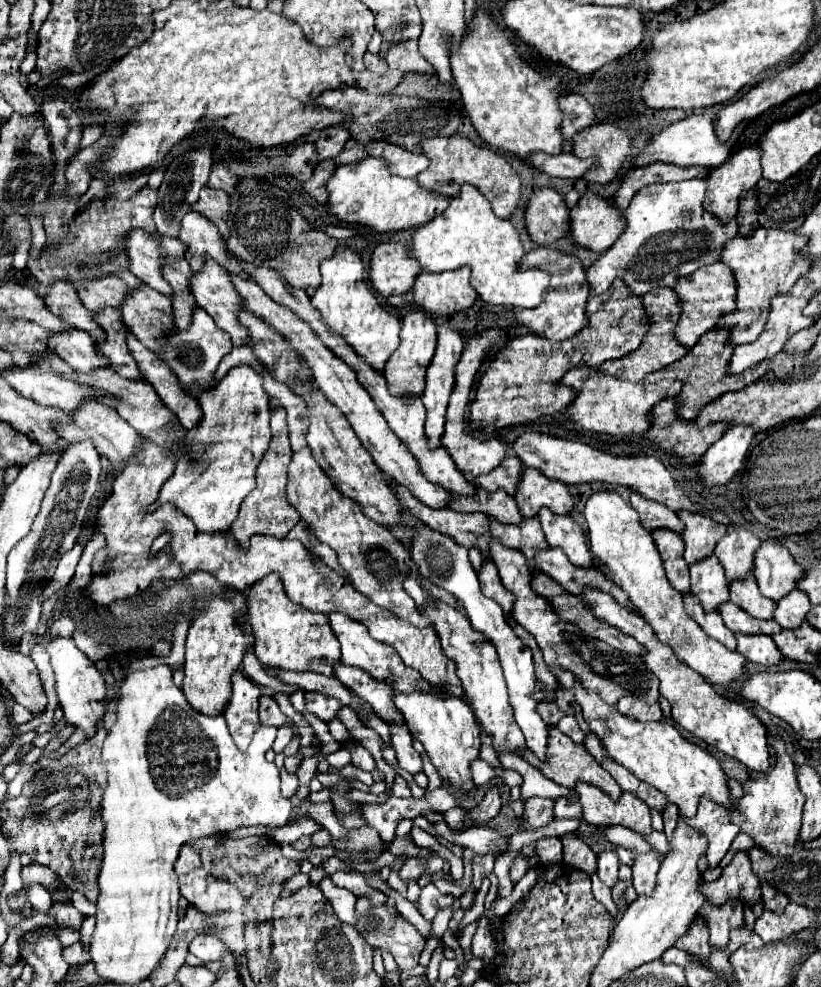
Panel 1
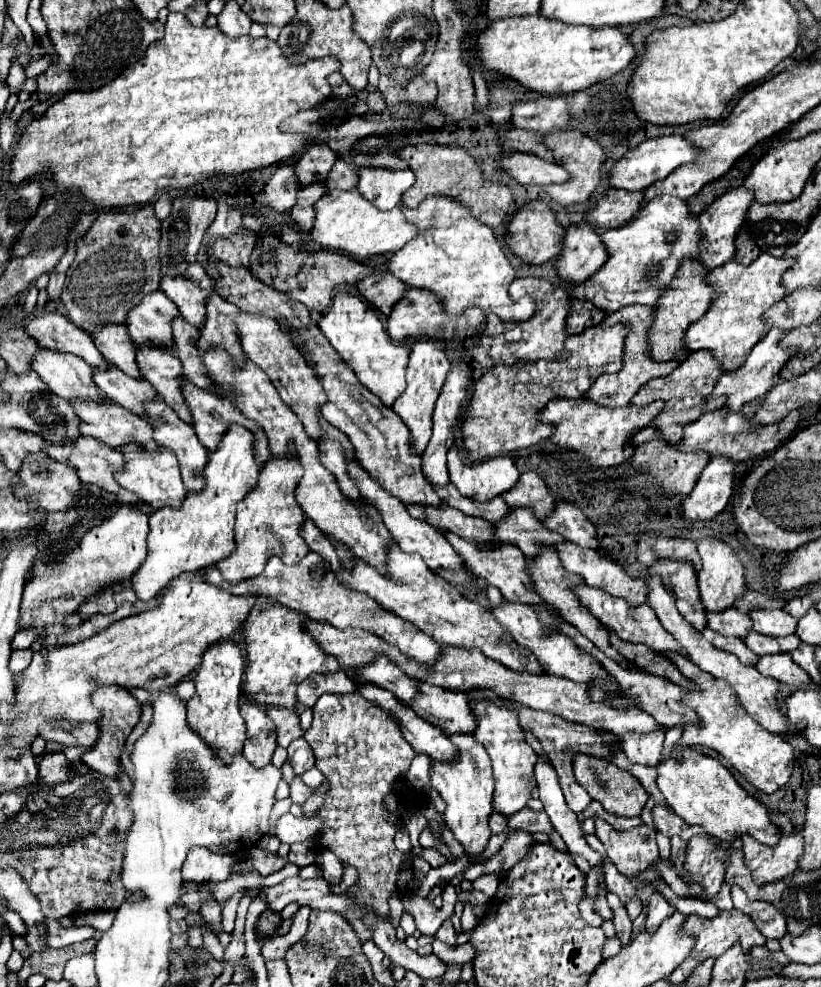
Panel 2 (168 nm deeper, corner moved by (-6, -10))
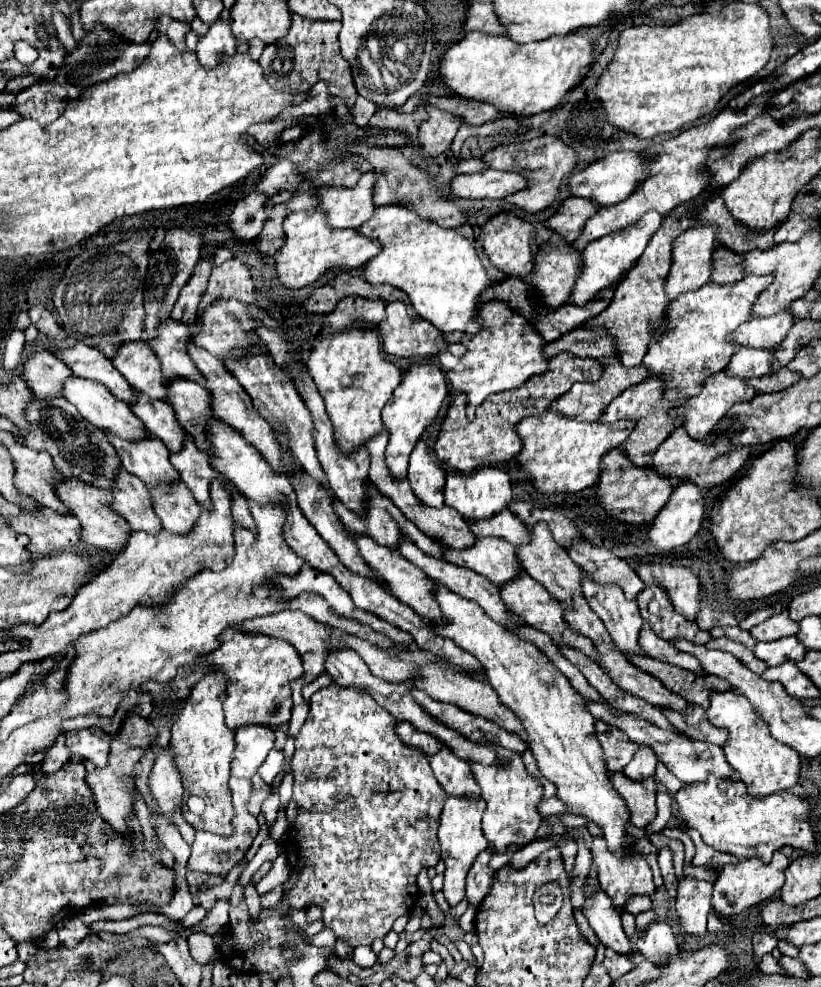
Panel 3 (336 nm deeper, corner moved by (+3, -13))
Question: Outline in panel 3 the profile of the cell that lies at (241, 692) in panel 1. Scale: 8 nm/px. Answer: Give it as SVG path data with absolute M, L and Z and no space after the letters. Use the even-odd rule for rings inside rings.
M262 726L238 728L236 750L232 760L232 776L252 778L272 748L274 748L272 728Z

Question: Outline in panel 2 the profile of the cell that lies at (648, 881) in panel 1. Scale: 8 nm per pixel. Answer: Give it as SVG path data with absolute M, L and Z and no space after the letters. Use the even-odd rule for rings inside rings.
M653 895L647 907L647 921L645 921L645 929L649 933L655 933L659 929L659 925L671 917L675 913L675 907L667 903L667 899L663 895Z

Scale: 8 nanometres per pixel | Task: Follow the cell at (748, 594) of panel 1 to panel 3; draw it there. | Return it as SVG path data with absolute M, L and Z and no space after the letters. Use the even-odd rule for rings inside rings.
M786 610L768 618L762 624L756 624L754 628L750 628L750 634L754 640L766 640L766 642L780 640L786 636L794 636L796 632L798 632L798 624L788 618Z

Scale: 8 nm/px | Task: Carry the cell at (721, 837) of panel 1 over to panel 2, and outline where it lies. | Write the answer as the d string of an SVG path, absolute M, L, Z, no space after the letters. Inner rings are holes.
M695 837L687 845L687 857L681 877L687 883L699 883L701 893L693 895L695 899L709 901L719 893L723 885L723 847L741 847L741 841L733 843L715 843L705 837Z

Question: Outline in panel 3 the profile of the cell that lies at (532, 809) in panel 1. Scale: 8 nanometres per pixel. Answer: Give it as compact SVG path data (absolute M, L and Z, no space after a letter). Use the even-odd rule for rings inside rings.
M490 846L486 848L486 852L482 852L482 856L478 856L478 860L474 862L474 866L468 872L466 878L466 898L470 900L472 906L478 906L482 902L482 898L490 892L492 884L494 884L494 870L488 866L490 858L494 852L490 852Z

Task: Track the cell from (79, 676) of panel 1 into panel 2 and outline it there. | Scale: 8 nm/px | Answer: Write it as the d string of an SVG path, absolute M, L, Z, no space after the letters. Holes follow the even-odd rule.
M109 685L109 687L101 687L93 693L93 705L99 707L103 711L103 717L99 721L101 725L101 737L97 741L95 747L91 747L89 753L83 755L83 763L107 777L119 777L121 773L121 761L119 761L119 755L121 755L121 749L127 741L127 735L135 729L135 725L139 723L139 717L141 717L141 705L139 701L129 693L125 691L123 687L119 685Z

